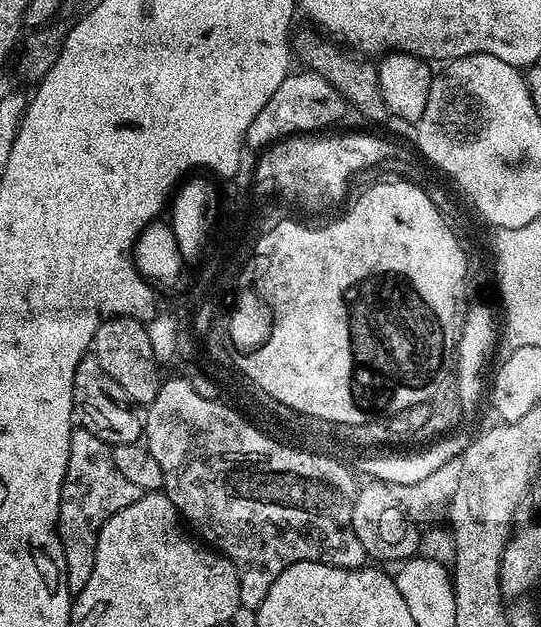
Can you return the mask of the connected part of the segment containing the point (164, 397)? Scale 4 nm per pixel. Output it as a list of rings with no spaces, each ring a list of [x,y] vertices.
[[[180,378],[180,380],[164,379],[159,385],[157,398],[153,398],[153,402],[146,405],[142,435],[145,437],[149,454],[153,454],[153,458],[157,458],[157,463],[161,466],[162,491],[167,493],[173,506],[179,511],[180,517],[188,525],[191,523],[200,532],[198,535],[210,547],[222,552],[233,562],[239,579],[240,605],[248,610],[259,608],[261,602],[265,602],[265,594],[269,594],[269,586],[273,586],[273,582],[277,582],[277,574],[281,574],[281,570],[285,570],[297,562],[321,562],[338,568],[364,567],[368,563],[369,557],[367,551],[361,546],[361,542],[357,542],[357,534],[351,525],[353,502],[360,490],[360,485],[355,484],[355,480],[357,481],[356,473],[347,465],[340,464],[333,458],[323,456],[316,458],[315,455],[308,453],[306,456],[299,456],[299,451],[287,452],[287,448],[275,448],[275,444],[271,444],[271,440],[263,440],[263,436],[259,436],[259,432],[251,432],[251,428],[247,428],[247,422],[243,424],[243,421],[247,419],[246,416],[239,420],[243,415],[242,413],[239,413],[238,416],[231,416],[231,410],[220,408],[218,404],[210,404],[209,400],[209,397],[203,397],[199,394],[186,378]]]

